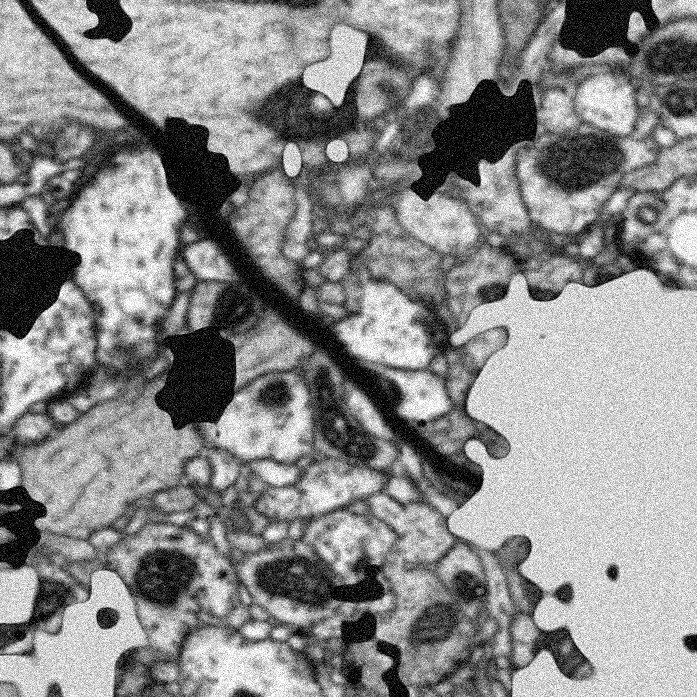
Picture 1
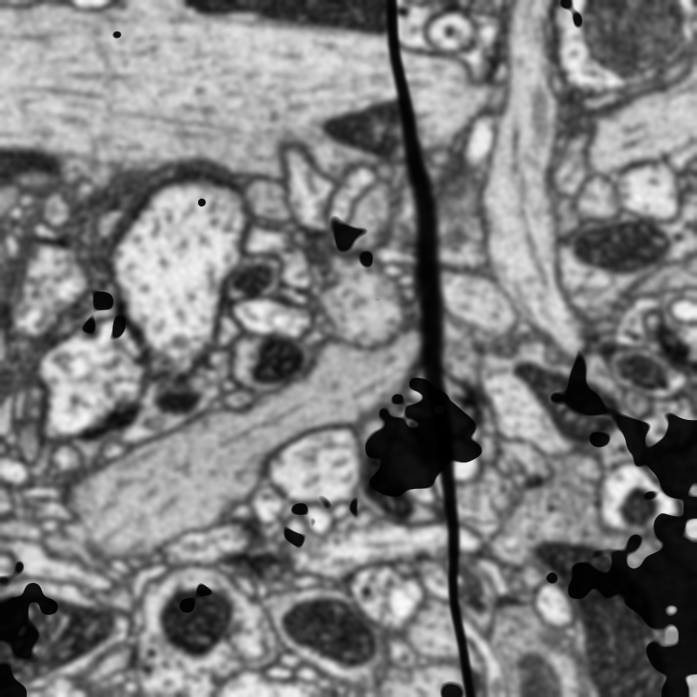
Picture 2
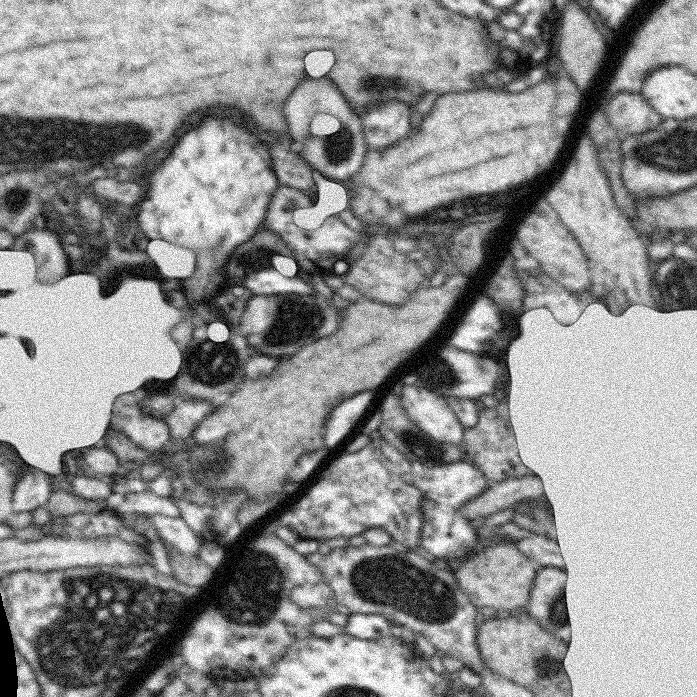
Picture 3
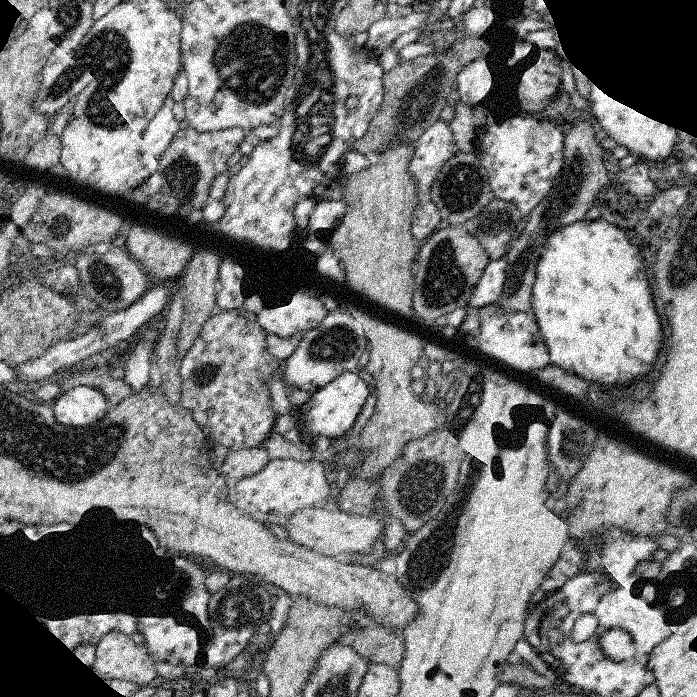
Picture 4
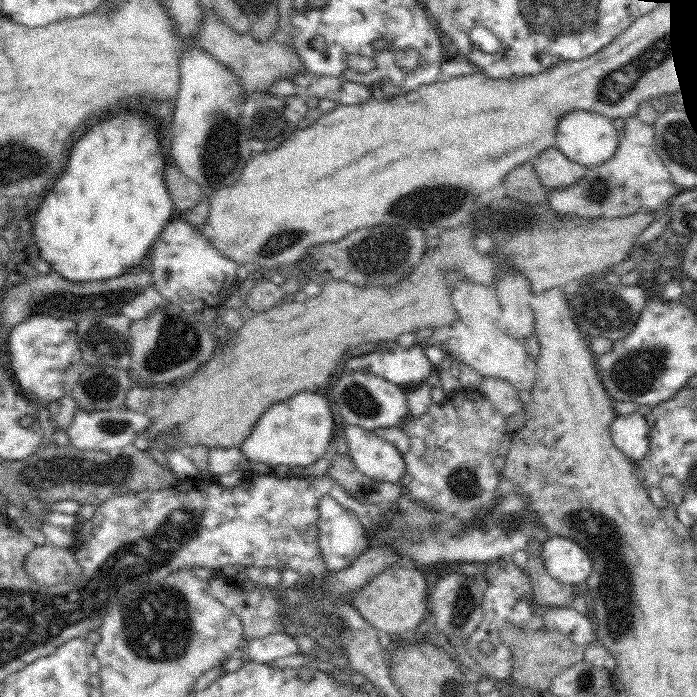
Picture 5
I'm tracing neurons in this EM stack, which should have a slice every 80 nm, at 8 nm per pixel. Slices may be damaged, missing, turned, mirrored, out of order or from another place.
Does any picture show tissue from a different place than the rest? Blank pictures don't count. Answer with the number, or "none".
none

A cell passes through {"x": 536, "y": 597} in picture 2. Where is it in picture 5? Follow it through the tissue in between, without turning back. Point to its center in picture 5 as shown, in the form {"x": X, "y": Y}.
{"x": 565, "y": 561}

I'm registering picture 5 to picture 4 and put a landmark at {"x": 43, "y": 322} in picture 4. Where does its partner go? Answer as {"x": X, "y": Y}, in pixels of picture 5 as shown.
{"x": 528, "y": 641}

